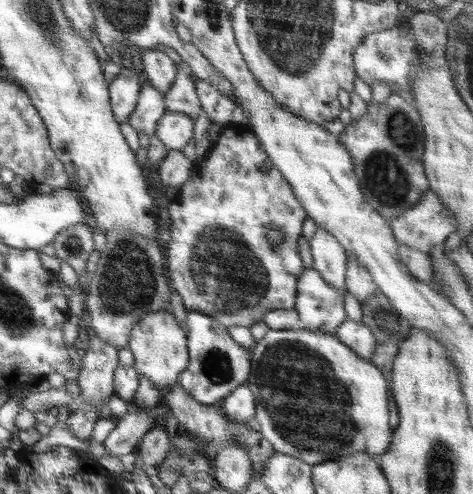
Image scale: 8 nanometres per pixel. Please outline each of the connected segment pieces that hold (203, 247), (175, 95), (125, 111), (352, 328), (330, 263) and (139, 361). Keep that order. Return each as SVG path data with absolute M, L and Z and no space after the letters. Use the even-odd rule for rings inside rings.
M230 124L224 126L218 134L218 138L214 138L214 142L209 147L209 152L203 161L194 164L190 178L179 187L179 192L172 197L168 203L168 212L170 213L170 241L167 250L167 267L172 279L172 284L176 289L186 312L198 312L198 314L206 314L208 318L214 318L214 322L218 322L218 326L224 326L228 329L230 326L246 326L250 328L254 323L263 320L266 313L272 309L294 309L297 294L298 277L305 271L298 247L299 238L302 237L303 222L307 219L306 211L302 208L300 201L295 197L290 183L283 177L283 174L269 162L267 152L263 148L263 144L246 124ZM267 164L267 171L261 168ZM271 226L278 226L283 232L282 242L272 245L266 239L266 230Z
M182 63L182 69L177 71L175 81L168 93L164 95L164 102L168 111L181 112L191 116L195 122L201 108L201 102L194 87L194 81L198 79L193 75L192 69Z
M123 67L115 79L110 79L110 104L114 118L119 122L129 120L140 95L141 82L133 70Z
M348 318L338 327L334 336L349 346L358 357L370 360L378 344L368 327L362 322L356 323Z
M320 226L309 239L310 252L313 256L313 268L330 286L338 291L347 292L345 274L347 254L342 245L325 228Z
M156 310L142 317L130 332L129 350L134 354L134 369L138 375L146 376L154 383L156 390L160 392L159 404L165 403L165 392L169 384L179 382L180 373L188 367L189 353L187 352L187 332L176 322L171 310Z

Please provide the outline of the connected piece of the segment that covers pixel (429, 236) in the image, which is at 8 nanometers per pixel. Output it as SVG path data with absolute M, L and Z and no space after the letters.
M427 190L422 200L391 222L394 238L399 244L424 253L442 245L450 232L456 230L453 214L442 204L435 192Z

